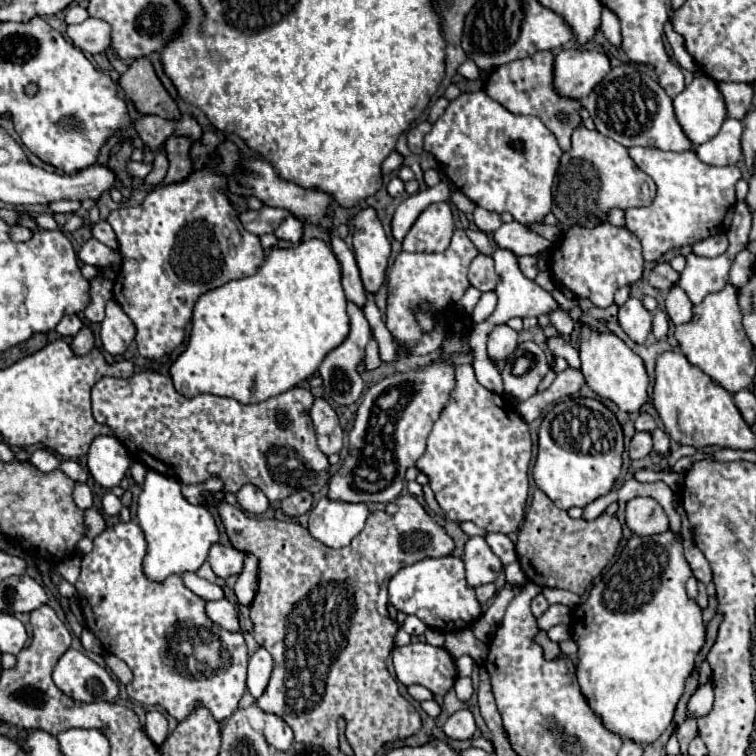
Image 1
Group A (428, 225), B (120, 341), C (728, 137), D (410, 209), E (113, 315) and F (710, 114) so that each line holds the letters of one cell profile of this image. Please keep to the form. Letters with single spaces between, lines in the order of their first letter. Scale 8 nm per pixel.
A
B E
C
D
F

